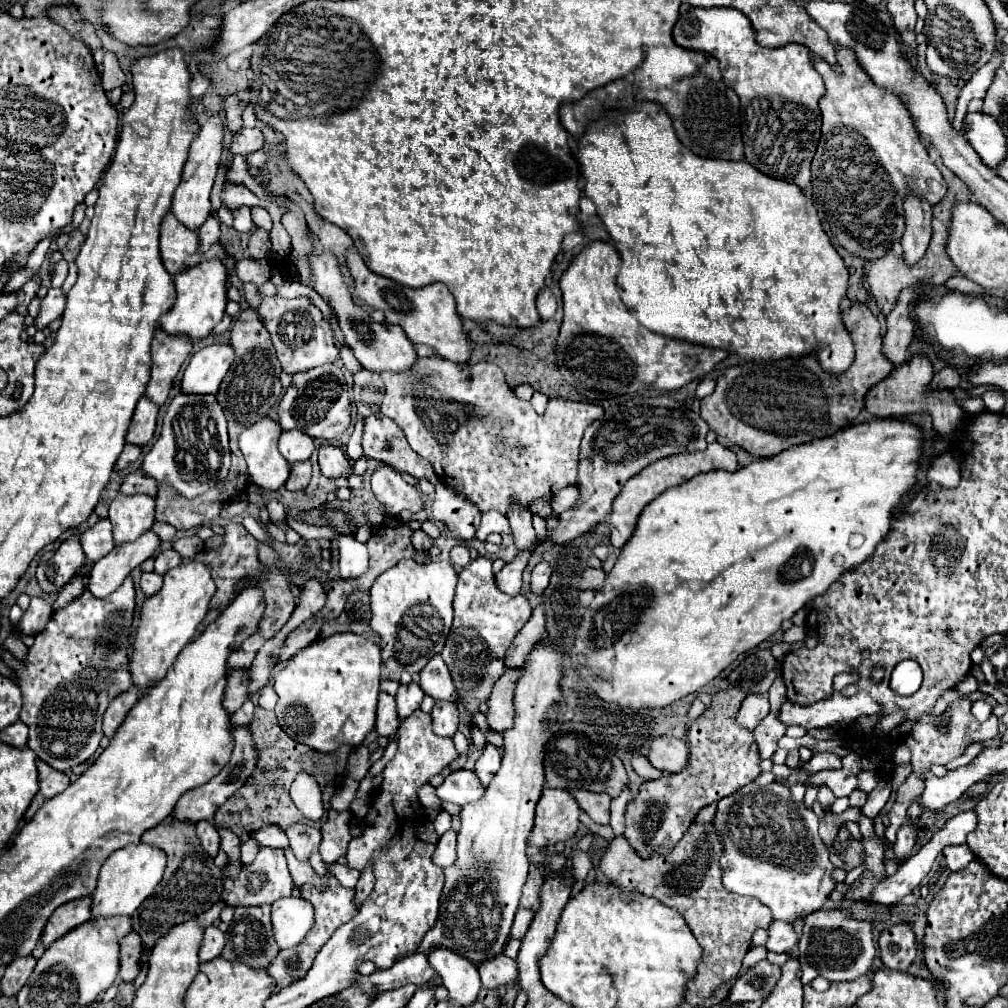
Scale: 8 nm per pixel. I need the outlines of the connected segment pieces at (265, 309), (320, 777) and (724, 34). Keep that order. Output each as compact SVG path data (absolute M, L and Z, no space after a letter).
M265 297L259 303L257 313L259 313L265 329L271 333L271 343L277 351L277 359L279 359L281 369L285 373L293 375L293 373L299 373L299 371L313 369L317 365L333 363L337 359L339 351L333 343L331 327L323 319L321 311L307 297L299 297L299 299Z
M255 705L255 715L253 715L253 721L249 723L249 731L257 747L257 767L251 773L251 777L245 781L245 785L217 809L217 815L213 821L217 825L229 827L235 835L251 835L269 823L281 829L289 827L289 823L309 823L299 813L295 803L291 803L289 799L289 787L295 775L303 771L313 773L313 777L317 779L325 795L325 809L329 811L331 807L329 799L335 793L335 787L339 787L339 779L345 777L345 765L347 765L351 747L341 747L341 751L333 751L333 753L319 753L319 751L313 751L311 747L295 743L285 735L285 731L281 731L281 727L277 727L275 711L267 711L259 705Z
M683 7L677 23L673 25L673 39L685 49L713 55L719 61L723 81L735 89L741 101L741 135L745 145L745 161L773 179L783 179L805 187L811 179L811 159L821 135L821 113L817 99L823 95L823 79L811 65L809 49L799 43L787 43L785 47L777 49L759 47L753 39L753 27L749 27L749 19L745 19L741 11L733 9Z

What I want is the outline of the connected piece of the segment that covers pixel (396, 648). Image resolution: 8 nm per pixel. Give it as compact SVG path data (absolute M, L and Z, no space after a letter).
M403 559L395 567L387 569L369 589L369 607L371 607L371 629L381 637L381 659L389 671L409 671L419 673L427 661L443 651L445 639L451 629L453 609L451 601L455 595L457 585L457 571L451 561L431 561L427 565L415 563L415 559Z

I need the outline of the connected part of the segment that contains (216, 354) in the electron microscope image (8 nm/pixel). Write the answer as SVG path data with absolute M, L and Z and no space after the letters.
M209 345L199 349L181 379L181 393L209 395L217 393L227 369L233 363L233 349L229 345Z

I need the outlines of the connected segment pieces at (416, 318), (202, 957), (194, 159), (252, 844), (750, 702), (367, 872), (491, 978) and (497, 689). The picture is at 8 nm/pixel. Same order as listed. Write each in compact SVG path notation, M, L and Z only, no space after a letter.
M351 249L347 255L347 269L353 277L355 293L359 295L359 299L363 303L367 303L369 307L383 311L387 323L403 327L405 335L413 343L429 345L437 355L441 355L449 361L455 361L455 363L469 361L471 339L469 339L469 333L465 333L465 329L463 329L463 319L455 311L455 299L443 283L433 283L433 285L421 287L421 289L411 289L405 285L399 285L397 281L379 277L377 273L369 271L355 249Z
M211 925L205 929L203 933L203 941L201 941L201 949L199 949L199 961L205 963L205 961L211 961L215 957L221 955L223 951L223 945L225 945L225 935L219 927Z
M213 115L213 117L209 117L209 121L201 127L197 139L191 143L189 159L187 159L187 163L185 163L181 183L179 183L179 187L175 189L171 211L173 211L173 215L177 217L177 221L183 223L183 225L185 225L187 229L191 229L191 231L199 231L199 227L201 227L201 225L207 221L207 217L211 215L209 193L211 193L211 187L213 187L213 183L215 183L215 175L217 175L217 169L219 169L221 153L223 153L221 141L223 141L223 121L221 121L219 115Z
M247 839L245 843L241 843L241 863L251 863L259 849L261 849L261 847L259 847L257 841L253 841L253 839Z
M749 693L741 703L741 709L737 713L737 723L741 723L741 727L755 729L767 713L769 713L767 693Z
M369 865L369 867L365 867L361 871L361 879L359 879L357 887L355 887L357 889L357 903L363 903L365 901L365 897L371 893L373 885L375 885L375 875L373 875L373 869Z
M497 955L491 961L479 963L479 975L483 987L495 989L499 985L515 985L517 983L517 963L505 955Z
M521 669L517 671L505 671L501 679L493 685L491 697L487 699L487 725L491 731L501 733L505 727L511 727L513 723L513 687L521 675Z

